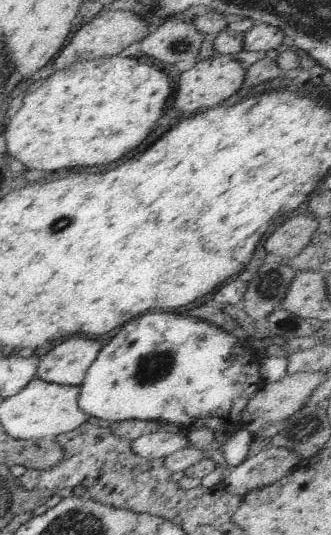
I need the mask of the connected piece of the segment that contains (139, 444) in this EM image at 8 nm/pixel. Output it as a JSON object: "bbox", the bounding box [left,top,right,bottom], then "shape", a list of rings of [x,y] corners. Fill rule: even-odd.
{"bbox":[132,432,186,460],"shape":[[[151,432],[132,442],[132,452],[149,460],[165,458],[186,444],[184,434],[178,432]]]}

